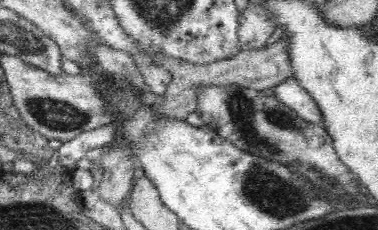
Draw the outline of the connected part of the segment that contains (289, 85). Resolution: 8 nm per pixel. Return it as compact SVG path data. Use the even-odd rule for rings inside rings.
M295 78L287 79L273 88L273 96L285 102L285 105L295 110L308 123L324 127L325 119L321 107Z

